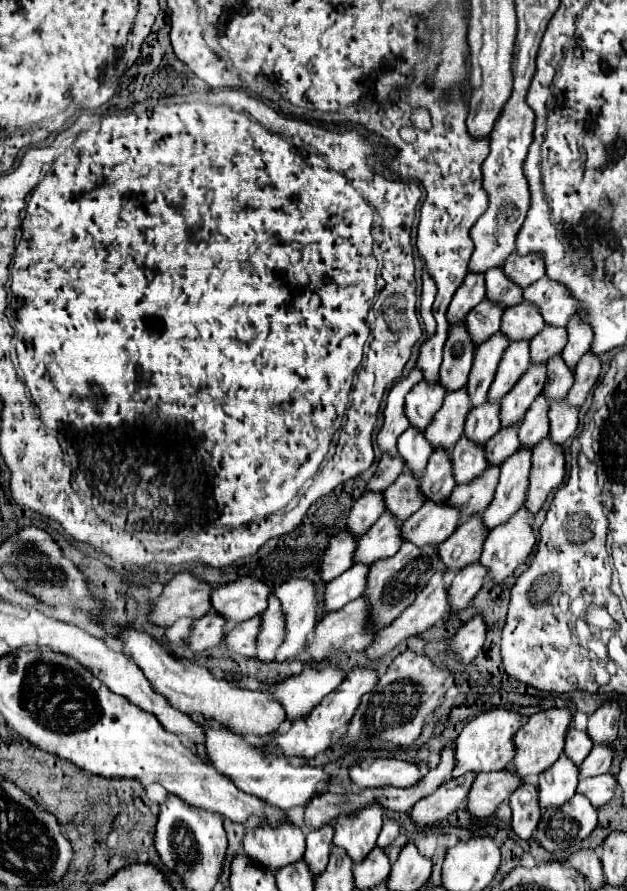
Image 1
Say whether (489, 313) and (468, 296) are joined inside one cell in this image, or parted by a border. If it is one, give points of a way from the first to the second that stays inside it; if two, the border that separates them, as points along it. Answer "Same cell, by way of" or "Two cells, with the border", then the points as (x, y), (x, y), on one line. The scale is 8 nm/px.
Two cells, with the border (465, 322), (468, 313), (472, 311), (474, 307), (477, 307), (477, 304), (480, 304), (481, 300), (486, 299)

